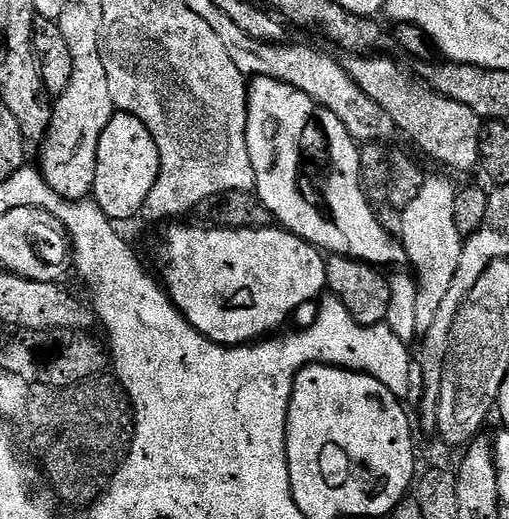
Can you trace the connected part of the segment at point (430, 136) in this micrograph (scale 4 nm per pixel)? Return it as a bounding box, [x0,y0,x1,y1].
[344,55,483,169]

